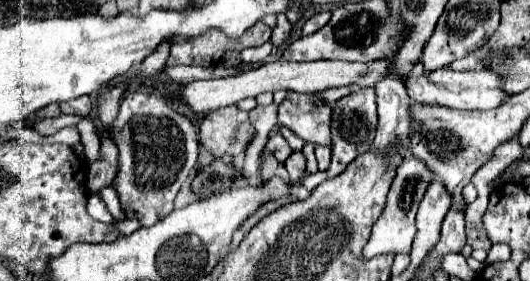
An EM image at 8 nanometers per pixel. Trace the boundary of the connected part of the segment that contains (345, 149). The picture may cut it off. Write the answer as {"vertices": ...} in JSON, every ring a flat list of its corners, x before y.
{"vertices":[[359,89,337,101,331,115,331,165,327,171,309,175,305,187,313,191,321,181,339,175,357,155,367,151,367,139,373,139,373,123,377,123,377,103,373,89]]}

